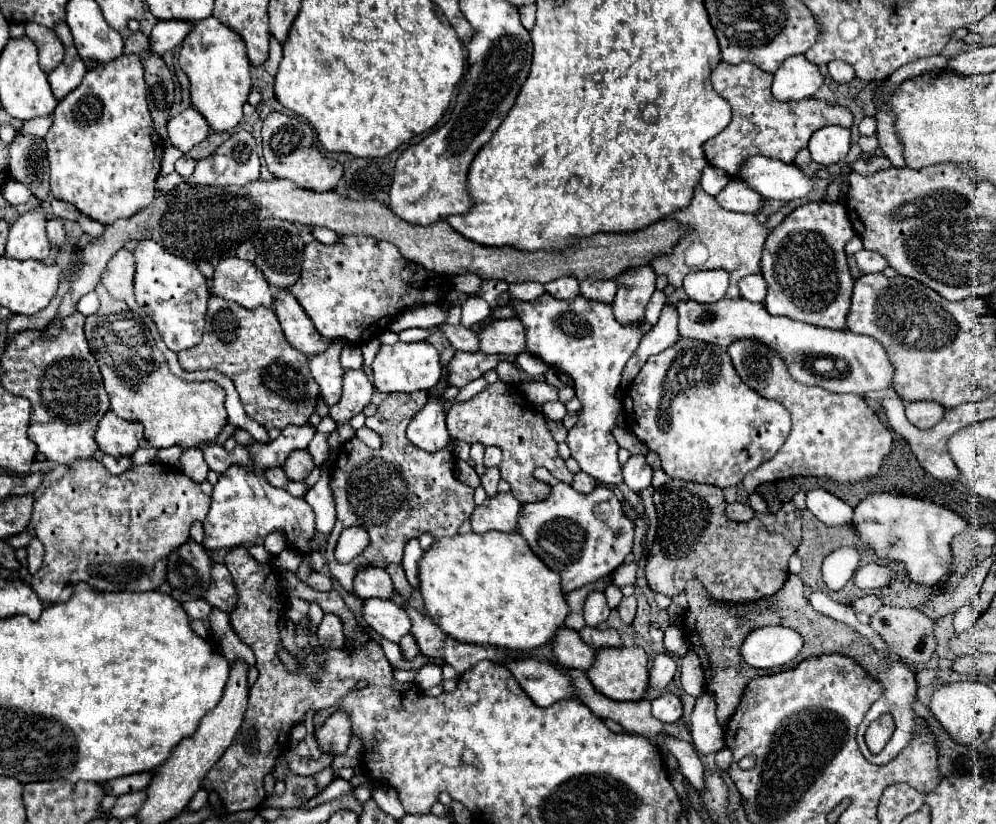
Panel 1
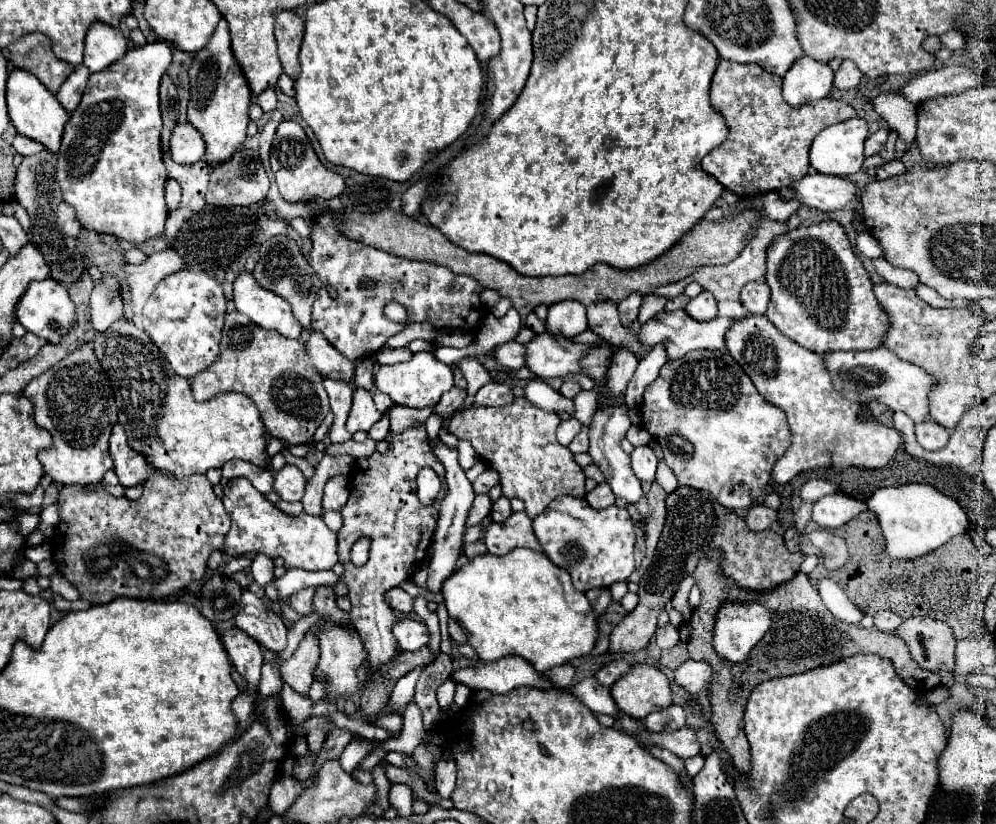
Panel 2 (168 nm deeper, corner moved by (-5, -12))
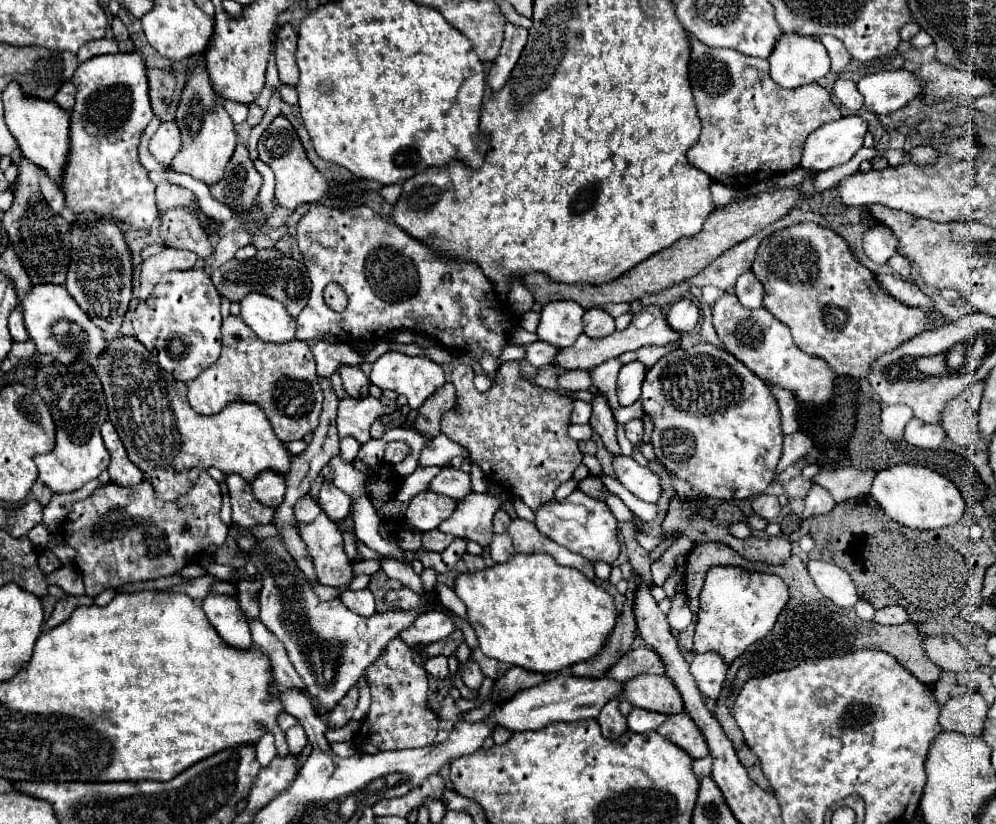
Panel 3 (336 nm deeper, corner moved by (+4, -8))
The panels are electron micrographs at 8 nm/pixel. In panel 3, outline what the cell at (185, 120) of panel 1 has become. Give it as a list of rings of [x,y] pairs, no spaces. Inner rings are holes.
[[[164,122],[160,124],[160,128],[156,130],[156,134],[152,136],[148,150],[154,156],[156,162],[160,162],[162,166],[170,166],[174,154],[180,150],[182,146],[182,136],[180,130],[176,126],[176,122]]]

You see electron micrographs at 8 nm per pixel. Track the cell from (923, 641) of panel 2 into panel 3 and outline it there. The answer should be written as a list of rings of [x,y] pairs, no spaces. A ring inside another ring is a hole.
[[[926,636],[924,650],[928,658],[942,670],[964,672],[978,666],[978,662],[968,654],[968,650],[960,646],[952,636]]]

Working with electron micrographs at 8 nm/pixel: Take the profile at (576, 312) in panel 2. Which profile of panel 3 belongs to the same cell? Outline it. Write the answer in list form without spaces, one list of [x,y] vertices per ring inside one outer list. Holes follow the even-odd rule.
[[[560,300],[546,304],[538,326],[540,340],[558,348],[572,346],[574,340],[582,334],[582,314],[584,308],[578,306],[578,302]]]

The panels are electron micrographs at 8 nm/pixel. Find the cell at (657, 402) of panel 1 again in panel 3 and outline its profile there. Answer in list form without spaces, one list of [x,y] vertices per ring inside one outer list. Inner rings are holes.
[[[696,344],[666,354],[646,374],[640,402],[654,422],[652,444],[656,458],[672,474],[690,482],[696,494],[720,500],[744,500],[762,494],[770,486],[784,442],[780,410],[766,382],[730,352],[718,350],[710,344]]]

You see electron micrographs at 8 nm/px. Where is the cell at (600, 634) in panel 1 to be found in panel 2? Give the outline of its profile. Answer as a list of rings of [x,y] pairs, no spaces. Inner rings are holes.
[[[563,664],[563,666],[557,666],[557,668],[551,668],[547,674],[545,674],[555,686],[559,688],[567,688],[575,676],[575,666],[571,664]]]

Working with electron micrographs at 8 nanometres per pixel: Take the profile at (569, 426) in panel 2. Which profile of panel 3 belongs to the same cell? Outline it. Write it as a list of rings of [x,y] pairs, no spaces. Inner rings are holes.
[[[572,424],[572,426],[568,426],[568,434],[574,438],[574,440],[590,440],[592,438],[592,426],[590,424],[582,424],[582,426],[578,426],[578,424]]]

